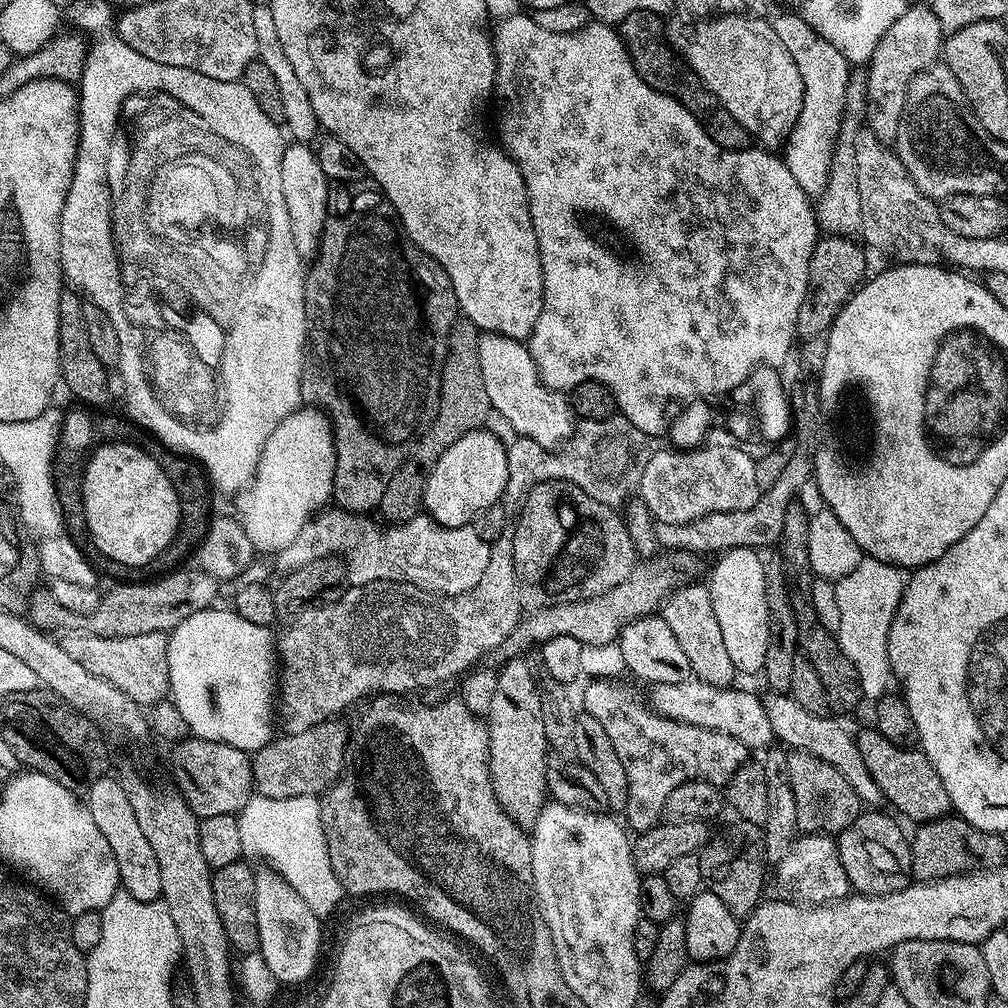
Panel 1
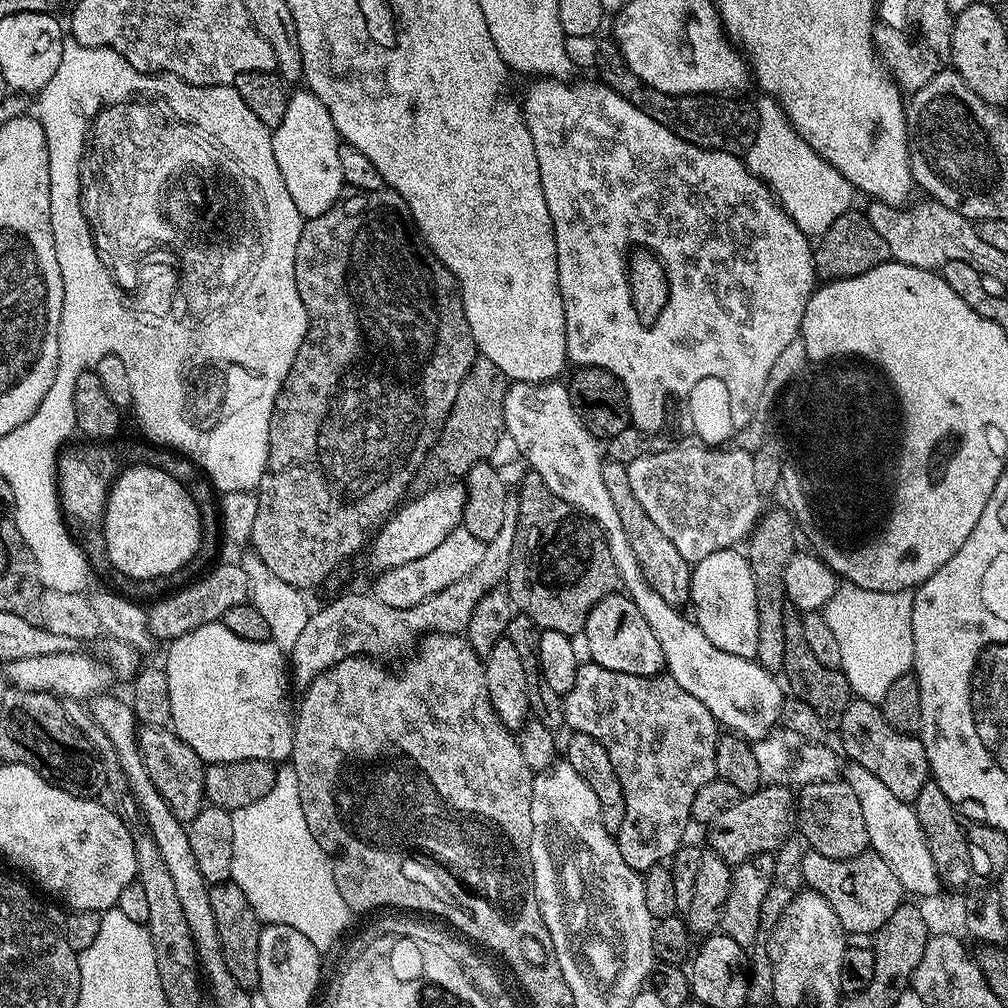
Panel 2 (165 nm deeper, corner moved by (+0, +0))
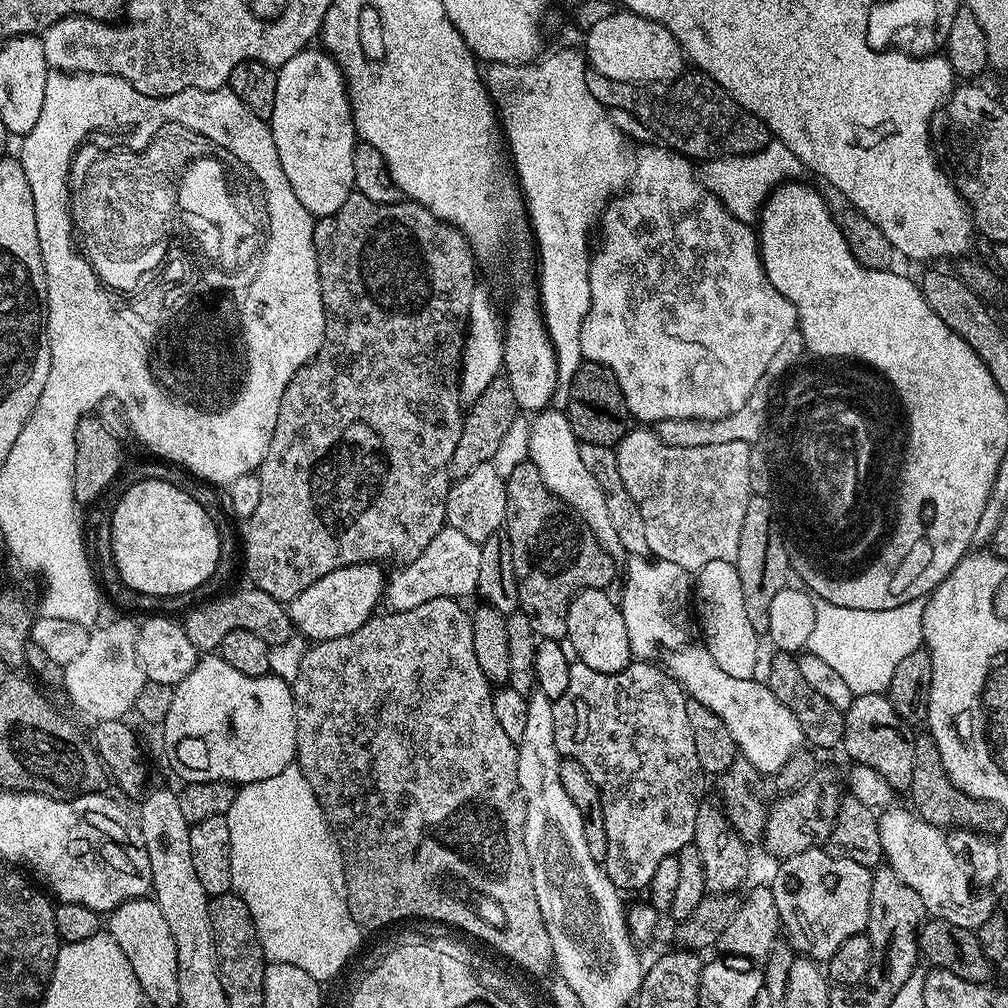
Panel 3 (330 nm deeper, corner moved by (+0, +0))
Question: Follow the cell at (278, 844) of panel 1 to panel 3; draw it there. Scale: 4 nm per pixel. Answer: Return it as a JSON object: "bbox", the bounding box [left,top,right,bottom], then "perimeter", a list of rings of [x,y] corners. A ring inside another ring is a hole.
{"bbox":[226,766,354,982],"perimeter":[[[293,766],[274,774],[274,778],[243,785],[226,815],[230,826],[232,891],[246,902],[246,910],[254,918],[265,961],[298,966],[298,970],[306,970],[318,982],[334,979],[350,964],[344,957],[344,930],[352,926],[354,918],[348,909],[344,859],[310,782],[306,782],[298,766]]]}

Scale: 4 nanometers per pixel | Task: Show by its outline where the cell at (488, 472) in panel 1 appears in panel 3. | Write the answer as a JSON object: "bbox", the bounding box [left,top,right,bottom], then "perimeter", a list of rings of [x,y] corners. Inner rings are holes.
{"bbox":[286,562,386,642],"perimeter":[[[376,562],[346,566],[318,578],[314,586],[306,586],[302,594],[286,604],[293,629],[308,642],[346,638],[346,634],[354,634],[354,630],[377,611],[376,603],[379,600],[381,603],[385,595],[386,572],[380,568],[383,567]]]}

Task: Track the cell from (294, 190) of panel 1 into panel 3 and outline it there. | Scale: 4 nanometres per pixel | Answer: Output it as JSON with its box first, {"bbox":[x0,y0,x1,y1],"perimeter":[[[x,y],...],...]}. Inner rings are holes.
{"bbox":[270,46,358,218],"perimeter":[[[309,46],[303,52],[294,54],[294,58],[290,58],[290,62],[286,62],[278,69],[276,77],[278,78],[278,90],[274,93],[274,114],[270,121],[270,127],[274,146],[278,150],[278,162],[282,162],[282,170],[286,174],[286,182],[290,182],[290,190],[294,190],[294,194],[298,194],[298,202],[302,202],[302,206],[306,206],[306,210],[310,210],[313,217],[319,218],[334,214],[334,210],[338,210],[338,206],[342,206],[342,202],[346,202],[346,198],[350,198],[350,194],[356,186],[354,182],[354,150],[358,143],[358,137],[352,121],[352,107],[348,101],[348,85],[344,83],[344,76],[340,73],[340,68],[336,65],[335,60],[316,46]]]}

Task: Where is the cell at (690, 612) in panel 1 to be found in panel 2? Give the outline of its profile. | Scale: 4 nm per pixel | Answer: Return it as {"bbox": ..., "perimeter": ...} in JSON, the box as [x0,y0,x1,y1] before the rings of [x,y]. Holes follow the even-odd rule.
{"bbox":[602,458,692,606],"perimeter":[[[611,458],[605,459],[602,466],[602,482],[606,486],[606,491],[610,493],[610,498],[614,502],[614,510],[618,510],[618,519],[622,521],[622,526],[626,529],[626,538],[630,538],[630,547],[634,550],[634,555],[638,558],[638,566],[642,566],[642,574],[646,582],[662,594],[662,598],[670,605],[684,606],[690,600],[690,586],[692,585],[692,568],[682,554],[678,554],[670,538],[654,526],[654,521],[646,510],[638,503],[638,498],[634,498],[634,490],[630,490],[630,474],[627,464],[618,462]]]}

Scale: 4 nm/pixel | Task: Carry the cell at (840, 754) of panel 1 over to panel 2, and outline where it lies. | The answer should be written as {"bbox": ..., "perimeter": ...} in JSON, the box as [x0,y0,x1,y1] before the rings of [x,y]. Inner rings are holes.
{"bbox":[842,763,942,897],"perimeter":[[[845,763],[842,779],[850,786],[850,790],[854,790],[854,794],[858,794],[858,802],[862,802],[862,819],[866,821],[866,834],[871,849],[885,858],[894,874],[898,875],[905,891],[919,897],[939,893],[942,881],[930,856],[929,844],[926,842],[921,823],[918,822],[915,807],[909,801],[894,795],[880,779],[874,778],[874,774],[870,774],[870,770],[866,770],[866,766],[861,764]]]}

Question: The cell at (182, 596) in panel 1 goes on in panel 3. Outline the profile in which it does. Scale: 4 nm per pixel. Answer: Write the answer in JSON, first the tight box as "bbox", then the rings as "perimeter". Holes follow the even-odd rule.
{"bbox":[183,586,294,654],"perimeter":[[[251,586],[240,588],[237,592],[232,591],[225,591],[215,598],[197,603],[183,617],[186,638],[194,642],[197,653],[208,654],[219,649],[222,638],[226,638],[230,630],[250,630],[250,634],[258,634],[258,638],[262,638],[262,642],[270,646],[284,644],[292,637],[294,634],[292,620],[288,616],[287,607],[281,601],[270,598],[270,594]]]}

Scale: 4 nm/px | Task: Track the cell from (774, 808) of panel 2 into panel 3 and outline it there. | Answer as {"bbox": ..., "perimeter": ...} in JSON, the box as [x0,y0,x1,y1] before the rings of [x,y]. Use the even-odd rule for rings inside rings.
{"bbox":[762,766,842,858],"perimeter":[[[824,766],[817,767],[816,772],[812,775],[811,780],[802,787],[797,788],[794,792],[781,795],[781,800],[774,803],[768,810],[768,821],[764,827],[764,835],[762,837],[763,847],[768,847],[768,852],[775,858],[783,858],[793,856],[794,854],[802,854],[802,850],[810,850],[817,846],[827,845],[830,834],[836,825],[836,815],[838,814],[838,806],[842,799],[842,784],[836,781],[836,776],[830,769]]]}

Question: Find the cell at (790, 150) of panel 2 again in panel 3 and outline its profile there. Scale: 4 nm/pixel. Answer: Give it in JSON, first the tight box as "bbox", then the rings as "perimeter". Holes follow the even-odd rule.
{"bbox":[698,139,804,223],"perimeter":[[[771,139],[766,147],[750,155],[730,155],[703,161],[698,170],[700,180],[708,192],[722,200],[732,216],[744,223],[753,223],[758,217],[769,193],[778,185],[799,179],[804,167],[790,148],[778,139]]]}

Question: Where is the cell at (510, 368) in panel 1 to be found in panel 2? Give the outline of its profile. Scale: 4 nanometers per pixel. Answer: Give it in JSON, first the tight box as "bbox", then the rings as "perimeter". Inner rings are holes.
{"bbox":[504,383,786,742],"perimeter":[[[509,383],[504,399],[504,431],[514,438],[523,463],[528,463],[527,467],[542,478],[544,485],[555,496],[562,498],[562,502],[600,527],[610,550],[610,558],[614,558],[614,570],[618,570],[619,587],[623,595],[638,606],[638,614],[642,614],[654,638],[658,638],[667,675],[672,676],[674,682],[686,690],[686,694],[694,694],[694,698],[698,698],[698,702],[714,714],[717,725],[724,727],[725,724],[729,733],[755,742],[777,727],[786,699],[781,681],[755,660],[738,658],[738,654],[718,650],[718,646],[702,634],[695,619],[688,617],[687,620],[679,607],[665,602],[662,594],[646,582],[642,566],[638,566],[638,558],[630,547],[630,538],[626,538],[626,529],[618,519],[618,510],[614,510],[614,502],[602,482],[605,457],[600,456],[601,441],[592,436],[578,418],[567,383]]]}

